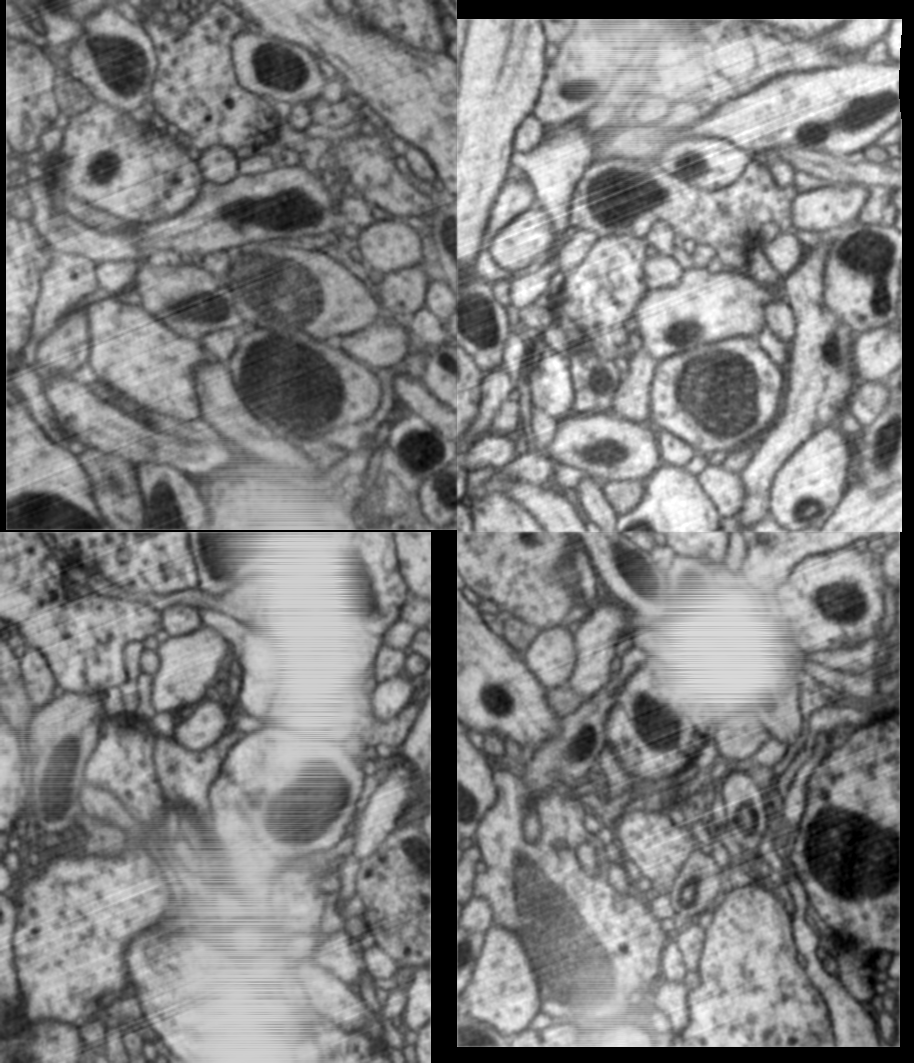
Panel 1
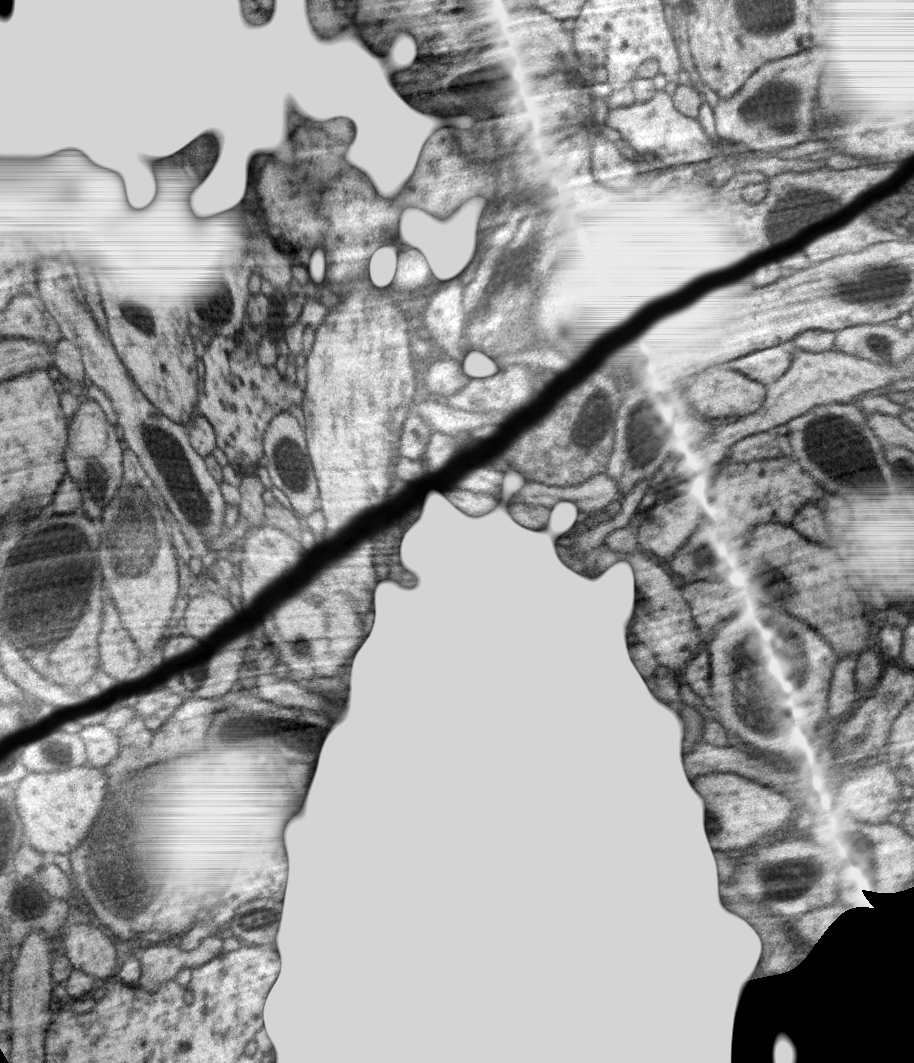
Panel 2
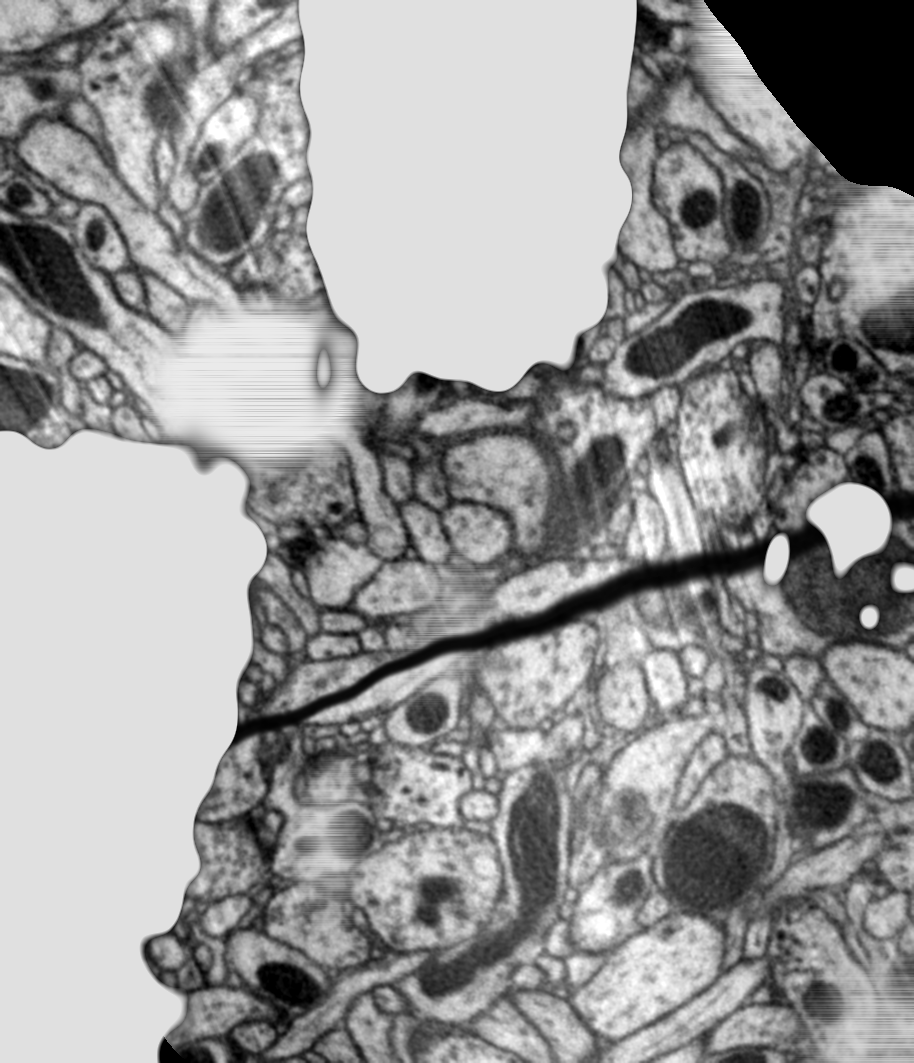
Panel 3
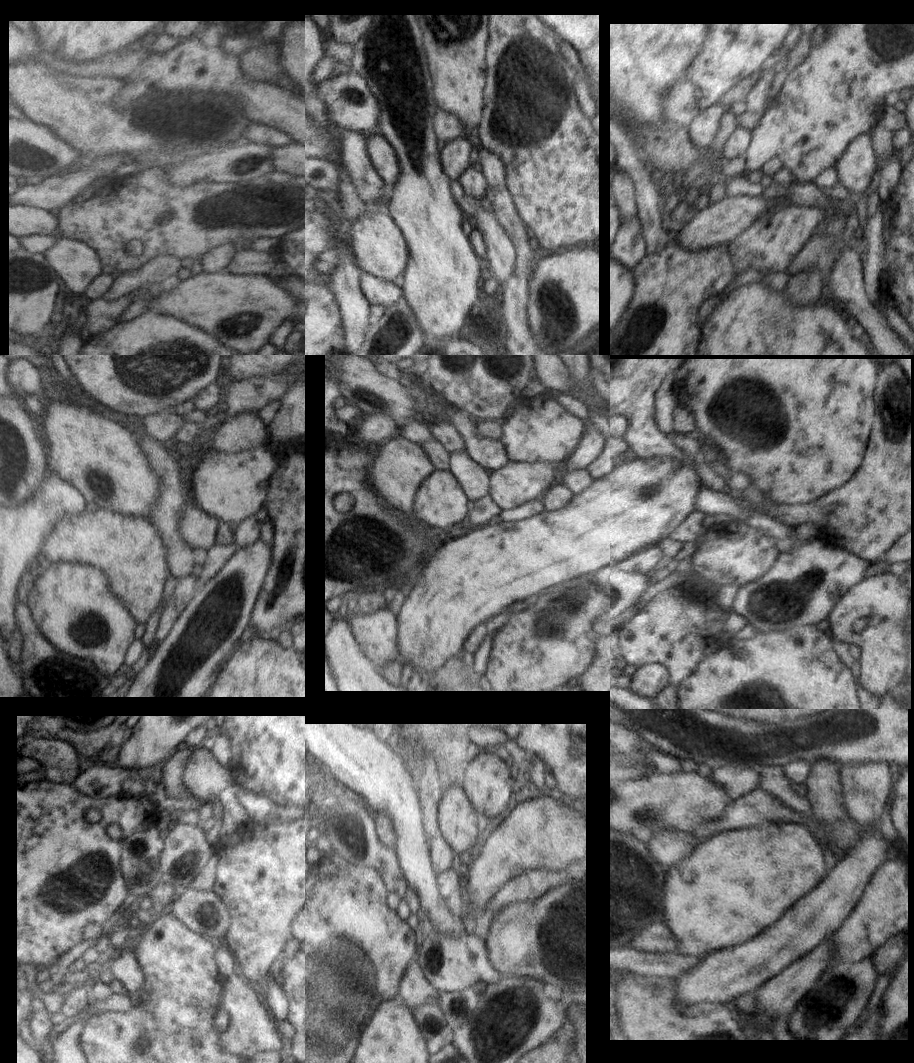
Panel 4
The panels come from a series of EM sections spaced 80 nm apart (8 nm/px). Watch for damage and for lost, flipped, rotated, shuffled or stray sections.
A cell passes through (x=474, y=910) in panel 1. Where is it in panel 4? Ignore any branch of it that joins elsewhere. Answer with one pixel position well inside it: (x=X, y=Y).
(x=413, y=989)

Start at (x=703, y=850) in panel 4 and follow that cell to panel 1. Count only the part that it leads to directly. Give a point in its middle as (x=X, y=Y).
(x=130, y=352)

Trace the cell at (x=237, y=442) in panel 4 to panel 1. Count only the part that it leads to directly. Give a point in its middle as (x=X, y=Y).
(x=625, y=497)

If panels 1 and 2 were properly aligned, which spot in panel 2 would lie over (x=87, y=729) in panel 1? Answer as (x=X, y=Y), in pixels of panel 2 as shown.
(x=554, y=63)

